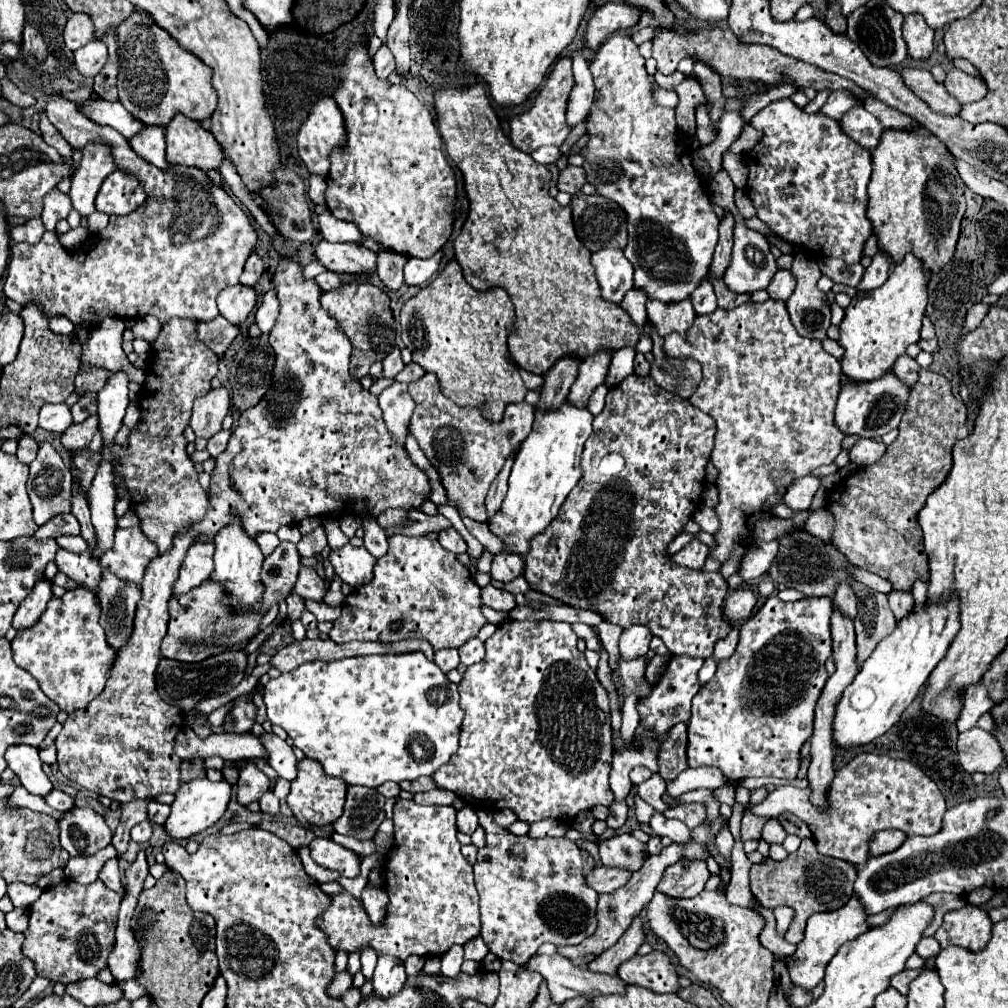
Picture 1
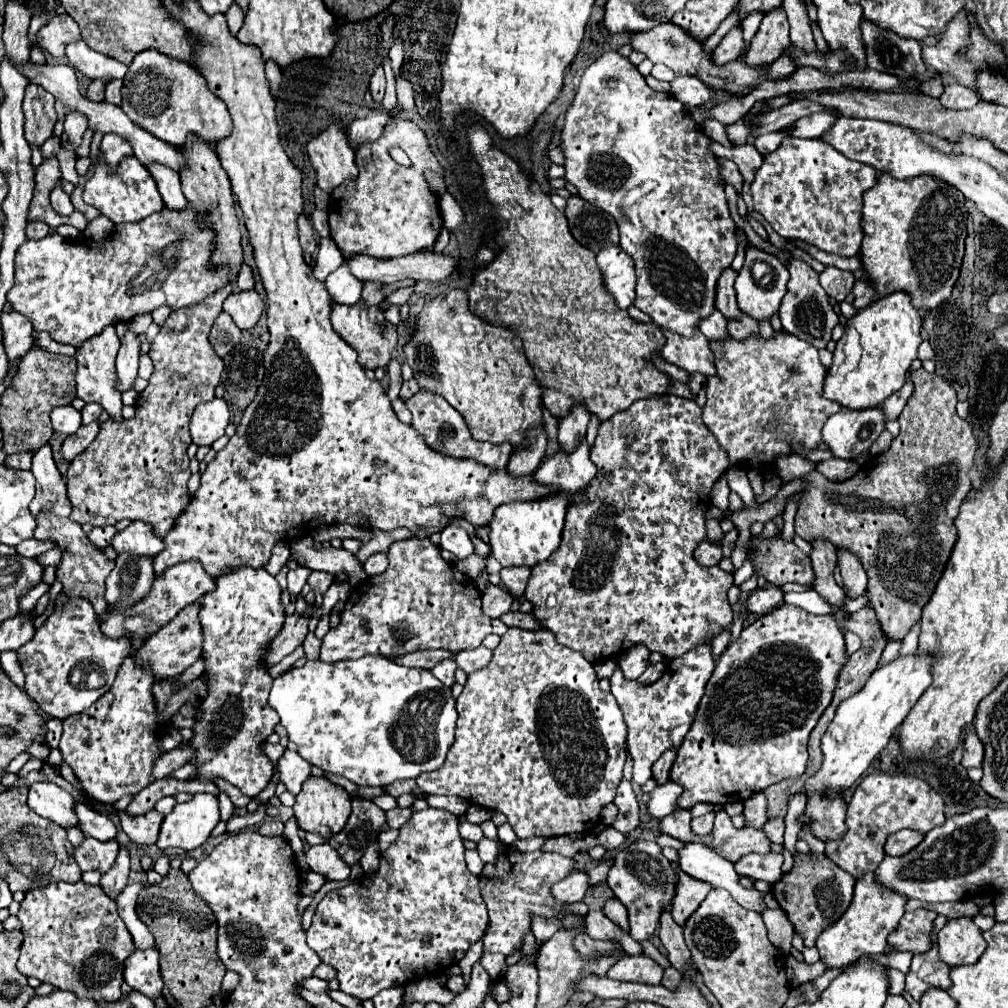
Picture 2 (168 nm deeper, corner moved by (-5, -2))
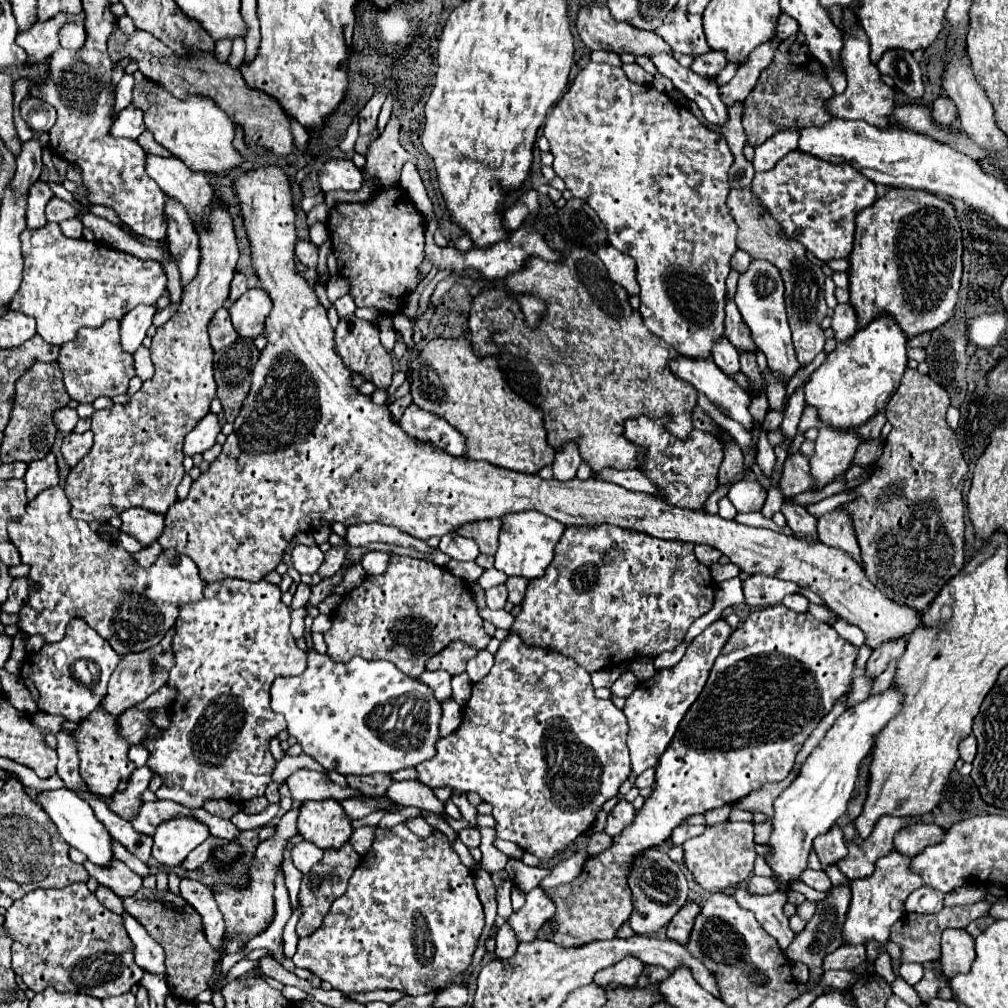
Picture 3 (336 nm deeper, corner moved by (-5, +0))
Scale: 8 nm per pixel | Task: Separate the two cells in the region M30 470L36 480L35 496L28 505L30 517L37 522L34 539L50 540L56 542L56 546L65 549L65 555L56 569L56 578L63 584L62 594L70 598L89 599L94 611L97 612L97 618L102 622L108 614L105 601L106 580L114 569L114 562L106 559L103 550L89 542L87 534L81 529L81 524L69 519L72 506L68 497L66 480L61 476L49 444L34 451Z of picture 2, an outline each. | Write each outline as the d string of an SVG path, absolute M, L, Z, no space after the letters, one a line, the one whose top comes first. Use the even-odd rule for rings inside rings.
M49 444L34 451L30 469L36 480L35 496L28 505L30 517L36 520L44 512L69 518L72 510L66 480L61 476Z
M44 512L36 519L37 529L34 531L34 539L50 540L56 542L56 546L65 549L65 555L56 569L56 578L63 584L62 594L70 598L87 598L97 612L100 622L104 621L108 614L108 606L105 601L106 580L114 562L105 558L103 550L94 547L89 542L87 534L81 529L81 524L69 518L56 517Z

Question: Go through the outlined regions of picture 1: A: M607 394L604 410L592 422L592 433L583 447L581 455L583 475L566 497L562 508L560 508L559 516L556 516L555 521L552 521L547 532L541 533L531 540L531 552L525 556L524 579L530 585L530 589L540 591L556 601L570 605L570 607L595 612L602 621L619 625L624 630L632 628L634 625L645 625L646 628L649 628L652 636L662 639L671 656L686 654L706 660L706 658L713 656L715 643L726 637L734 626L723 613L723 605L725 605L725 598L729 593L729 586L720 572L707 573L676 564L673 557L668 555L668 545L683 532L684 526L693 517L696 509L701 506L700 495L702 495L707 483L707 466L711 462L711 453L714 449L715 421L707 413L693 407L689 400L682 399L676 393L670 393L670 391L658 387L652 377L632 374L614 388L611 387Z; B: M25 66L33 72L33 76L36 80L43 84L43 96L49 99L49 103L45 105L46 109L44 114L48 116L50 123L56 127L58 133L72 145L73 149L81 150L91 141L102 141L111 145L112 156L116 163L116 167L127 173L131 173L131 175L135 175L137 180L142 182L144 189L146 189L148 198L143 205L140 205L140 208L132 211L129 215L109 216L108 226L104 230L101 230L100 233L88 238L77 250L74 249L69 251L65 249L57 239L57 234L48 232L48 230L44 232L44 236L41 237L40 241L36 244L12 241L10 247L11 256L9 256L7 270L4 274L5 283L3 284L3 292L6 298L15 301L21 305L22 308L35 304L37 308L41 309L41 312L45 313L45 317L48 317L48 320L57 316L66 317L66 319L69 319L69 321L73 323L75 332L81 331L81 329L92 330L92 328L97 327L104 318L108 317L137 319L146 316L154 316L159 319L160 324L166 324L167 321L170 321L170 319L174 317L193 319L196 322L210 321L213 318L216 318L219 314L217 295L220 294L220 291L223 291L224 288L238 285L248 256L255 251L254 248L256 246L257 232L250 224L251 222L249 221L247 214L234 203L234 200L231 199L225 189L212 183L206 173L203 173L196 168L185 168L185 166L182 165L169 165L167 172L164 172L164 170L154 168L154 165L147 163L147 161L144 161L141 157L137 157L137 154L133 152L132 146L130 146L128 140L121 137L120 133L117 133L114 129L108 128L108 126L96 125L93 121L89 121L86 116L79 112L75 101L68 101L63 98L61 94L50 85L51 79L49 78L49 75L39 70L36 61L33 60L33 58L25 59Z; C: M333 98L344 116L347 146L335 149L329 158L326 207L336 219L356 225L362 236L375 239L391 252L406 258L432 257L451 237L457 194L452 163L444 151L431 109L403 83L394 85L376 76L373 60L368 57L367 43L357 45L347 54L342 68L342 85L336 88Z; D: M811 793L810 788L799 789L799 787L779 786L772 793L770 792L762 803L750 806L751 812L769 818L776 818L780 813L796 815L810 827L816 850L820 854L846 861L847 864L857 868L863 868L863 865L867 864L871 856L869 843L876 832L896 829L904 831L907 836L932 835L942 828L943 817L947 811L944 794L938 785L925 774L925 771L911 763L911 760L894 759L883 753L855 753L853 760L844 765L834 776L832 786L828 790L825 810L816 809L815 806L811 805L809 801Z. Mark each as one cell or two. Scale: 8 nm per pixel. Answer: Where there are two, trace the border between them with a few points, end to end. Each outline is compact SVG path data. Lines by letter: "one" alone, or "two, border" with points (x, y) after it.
A: one
B: one
C: one
D: one

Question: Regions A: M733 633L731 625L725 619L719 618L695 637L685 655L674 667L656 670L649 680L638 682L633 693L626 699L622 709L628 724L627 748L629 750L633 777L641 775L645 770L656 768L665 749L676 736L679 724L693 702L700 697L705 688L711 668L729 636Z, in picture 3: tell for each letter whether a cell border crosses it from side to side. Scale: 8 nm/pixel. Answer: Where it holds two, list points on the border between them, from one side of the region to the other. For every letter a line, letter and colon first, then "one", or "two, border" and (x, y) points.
A: one

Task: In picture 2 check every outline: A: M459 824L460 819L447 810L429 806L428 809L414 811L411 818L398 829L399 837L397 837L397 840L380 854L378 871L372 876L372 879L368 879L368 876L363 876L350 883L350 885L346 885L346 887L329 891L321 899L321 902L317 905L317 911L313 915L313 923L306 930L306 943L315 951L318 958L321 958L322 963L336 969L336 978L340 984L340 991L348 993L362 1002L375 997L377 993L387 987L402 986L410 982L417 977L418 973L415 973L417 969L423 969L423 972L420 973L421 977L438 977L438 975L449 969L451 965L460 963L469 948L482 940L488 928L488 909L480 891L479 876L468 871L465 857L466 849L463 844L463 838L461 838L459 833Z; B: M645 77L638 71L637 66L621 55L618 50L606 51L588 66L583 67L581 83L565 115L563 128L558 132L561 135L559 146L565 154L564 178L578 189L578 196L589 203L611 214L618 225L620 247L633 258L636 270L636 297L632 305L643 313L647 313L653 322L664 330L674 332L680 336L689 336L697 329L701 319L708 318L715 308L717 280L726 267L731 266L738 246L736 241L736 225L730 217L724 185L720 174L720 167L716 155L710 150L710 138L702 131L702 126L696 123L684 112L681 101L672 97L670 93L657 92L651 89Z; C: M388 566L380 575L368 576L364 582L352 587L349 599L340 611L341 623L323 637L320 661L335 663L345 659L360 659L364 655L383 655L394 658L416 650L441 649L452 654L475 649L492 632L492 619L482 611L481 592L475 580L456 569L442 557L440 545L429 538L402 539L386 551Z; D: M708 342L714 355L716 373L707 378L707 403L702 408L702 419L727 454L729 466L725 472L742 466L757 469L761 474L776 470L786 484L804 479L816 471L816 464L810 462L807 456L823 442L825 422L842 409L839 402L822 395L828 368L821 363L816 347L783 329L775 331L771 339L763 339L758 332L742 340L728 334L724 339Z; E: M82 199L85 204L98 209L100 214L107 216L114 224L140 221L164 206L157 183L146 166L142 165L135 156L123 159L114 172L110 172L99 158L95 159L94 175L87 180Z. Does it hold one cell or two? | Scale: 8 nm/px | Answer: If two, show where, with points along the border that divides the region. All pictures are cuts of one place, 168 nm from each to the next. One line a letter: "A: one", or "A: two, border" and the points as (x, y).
A: one
B: one
C: one
D: two, border (808, 461), (798, 454), (786, 454), (776, 461), (776, 469)
E: one

